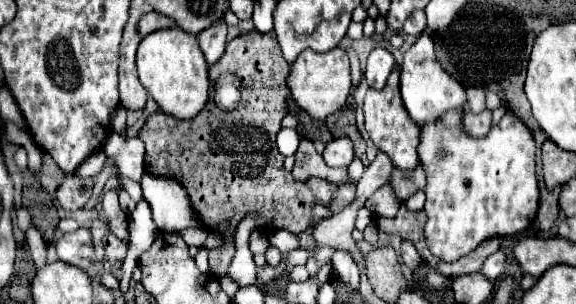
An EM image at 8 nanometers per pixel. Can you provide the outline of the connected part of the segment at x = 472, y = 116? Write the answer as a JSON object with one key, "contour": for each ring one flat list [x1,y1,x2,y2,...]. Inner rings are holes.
{"contour":[[485,110,481,114,465,112,463,114,463,130,475,138,487,136,487,132,491,130,491,112,489,110]]}

